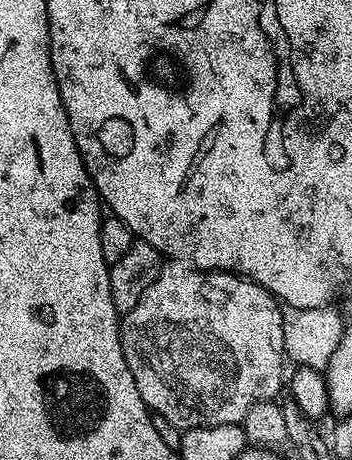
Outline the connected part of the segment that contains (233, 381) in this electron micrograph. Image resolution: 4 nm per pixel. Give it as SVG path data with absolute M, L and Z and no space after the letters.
M164 261L157 280L153 280L153 284L145 288L145 296L141 296L141 301L133 307L133 312L122 315L119 328L121 348L125 352L125 364L129 364L129 372L133 372L133 380L137 384L137 392L141 392L141 400L152 414L165 416L169 424L173 424L181 431L217 424L242 423L243 417L247 415L249 408L253 408L253 404L274 399L275 393L282 386L284 389L283 312L284 307L279 299L273 297L265 288L258 286L256 282L240 278L238 274L228 274L221 270L199 270L195 266L190 266L188 262Z

